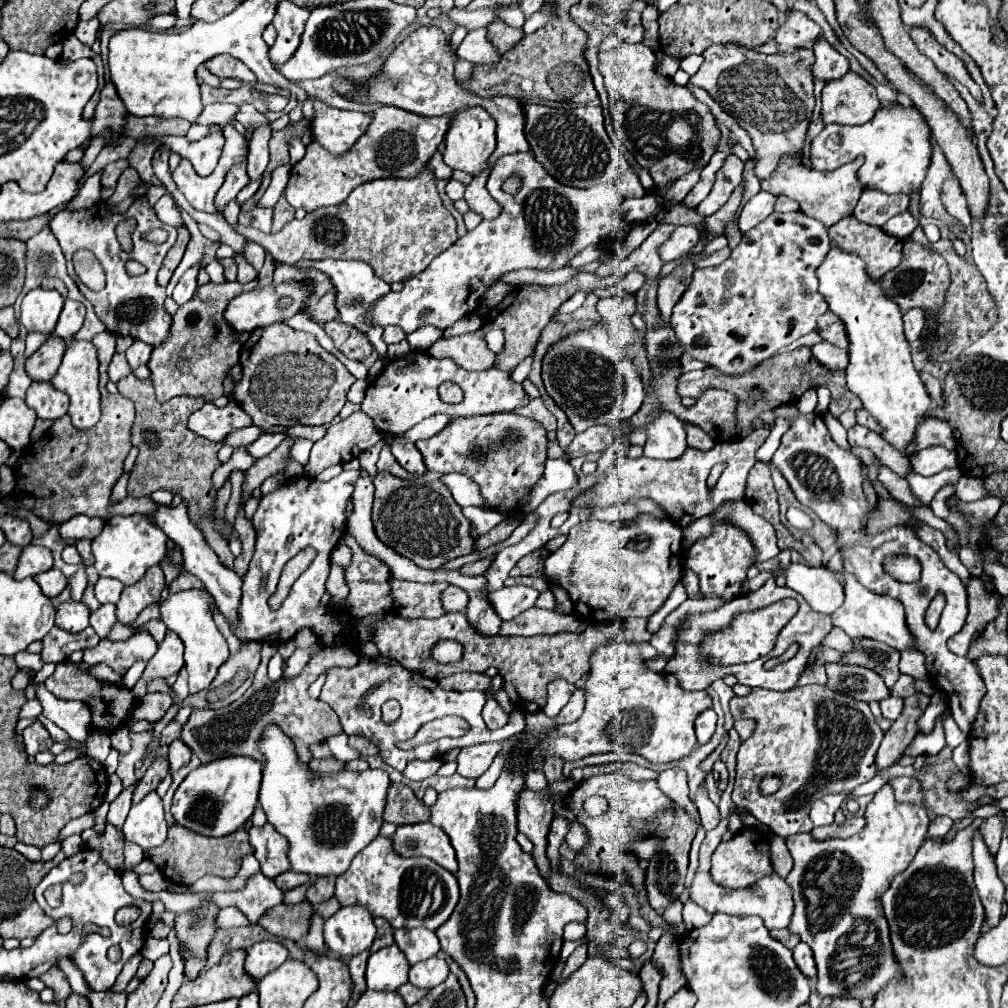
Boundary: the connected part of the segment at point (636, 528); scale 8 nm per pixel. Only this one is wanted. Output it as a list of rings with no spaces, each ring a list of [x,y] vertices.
[[[644,516],[632,524],[588,520],[574,526],[568,540],[544,562],[544,572],[570,594],[576,614],[586,622],[624,622],[630,616],[650,618],[670,596],[682,578],[682,528],[670,520]]]

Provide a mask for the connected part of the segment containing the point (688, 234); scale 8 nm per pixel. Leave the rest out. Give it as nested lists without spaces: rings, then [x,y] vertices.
[[[676,226],[672,236],[658,248],[662,262],[666,264],[670,260],[676,260],[676,258],[688,254],[692,250],[692,246],[696,246],[698,238],[700,238],[700,234],[694,226]]]

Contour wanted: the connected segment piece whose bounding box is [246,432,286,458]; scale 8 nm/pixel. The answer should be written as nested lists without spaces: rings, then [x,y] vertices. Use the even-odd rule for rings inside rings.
[[[284,432],[262,434],[254,444],[250,444],[250,446],[246,448],[246,452],[248,452],[252,458],[264,458],[264,456],[268,456],[284,438],[286,438]]]

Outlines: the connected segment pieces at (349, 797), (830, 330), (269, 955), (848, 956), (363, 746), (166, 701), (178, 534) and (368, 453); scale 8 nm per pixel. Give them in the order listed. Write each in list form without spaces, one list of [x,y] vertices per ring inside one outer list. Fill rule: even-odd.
[[[278,726],[264,728],[260,750],[266,756],[260,806],[268,822],[288,840],[288,858],[294,872],[308,876],[338,876],[348,870],[352,858],[364,850],[382,826],[382,812],[390,778],[384,770],[336,772],[316,776],[300,764],[294,742]]]
[[[836,320],[836,322],[828,324],[828,326],[824,326],[822,330],[818,330],[818,334],[820,334],[822,340],[826,340],[826,342],[838,346],[838,348],[846,348],[846,346],[848,346],[846,334],[844,334],[844,326],[842,326],[840,320]]]
[[[256,942],[246,952],[244,972],[254,978],[254,982],[260,982],[268,972],[276,970],[280,964],[284,964],[288,958],[288,950],[278,942]]]
[[[886,784],[876,792],[874,800],[870,802],[866,810],[866,826],[858,834],[850,838],[830,838],[822,842],[814,840],[812,834],[792,834],[786,838],[786,846],[794,858],[794,868],[786,876],[786,882],[794,892],[794,916],[792,916],[788,930],[792,934],[798,934],[800,940],[812,948],[816,968],[818,968],[816,988],[820,996],[854,996],[862,1000],[866,996],[876,996],[894,976],[900,976],[900,966],[896,966],[896,960],[892,960],[890,930],[880,910],[880,894],[890,886],[894,876],[900,874],[912,862],[914,854],[918,852],[918,846],[922,846],[924,842],[928,824],[930,820],[922,806],[896,802],[892,786]],[[824,870],[832,870],[834,874],[838,874],[842,880],[842,886],[832,888],[832,882],[820,880],[820,874]],[[806,886],[816,886],[820,890],[818,908],[812,908],[808,904],[804,896]]]
[[[351,736],[350,744],[355,749],[360,750],[360,753],[367,756],[375,756],[379,754],[379,748],[369,740],[359,737],[359,736]]]
[[[158,692],[148,694],[148,698],[140,700],[140,706],[136,706],[136,710],[132,712],[132,718],[128,718],[128,726],[140,718],[150,722],[160,722],[170,706],[172,706],[170,694],[158,694]]]
[[[182,502],[178,508],[172,508],[172,506],[158,506],[156,512],[152,514],[152,520],[154,524],[158,524],[164,534],[176,544],[180,546],[182,550],[182,556],[184,556],[184,570],[192,572],[194,576],[198,576],[206,590],[214,596],[216,600],[216,606],[218,610],[226,616],[226,618],[236,618],[236,606],[240,604],[240,588],[242,588],[242,578],[234,572],[234,570],[228,570],[226,566],[222,566],[222,562],[218,560],[218,556],[214,554],[214,550],[210,546],[206,546],[204,542],[204,536],[200,530],[196,530],[196,526],[190,524],[188,520],[188,514],[186,514],[186,504]]]
[[[383,439],[371,448],[366,449],[358,456],[361,468],[365,469],[370,474],[371,478],[374,478],[378,472],[376,463],[379,458],[379,453],[383,446],[387,443],[387,440]]]

